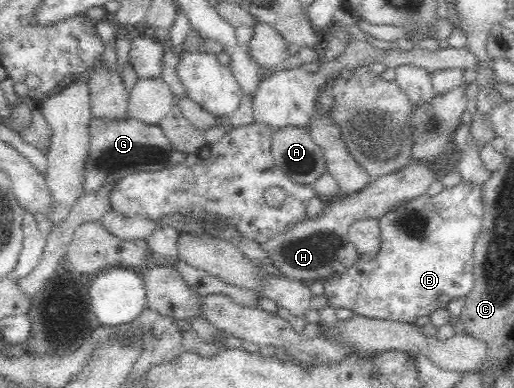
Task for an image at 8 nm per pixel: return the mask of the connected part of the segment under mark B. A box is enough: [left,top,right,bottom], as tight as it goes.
[322,181,484,323]

